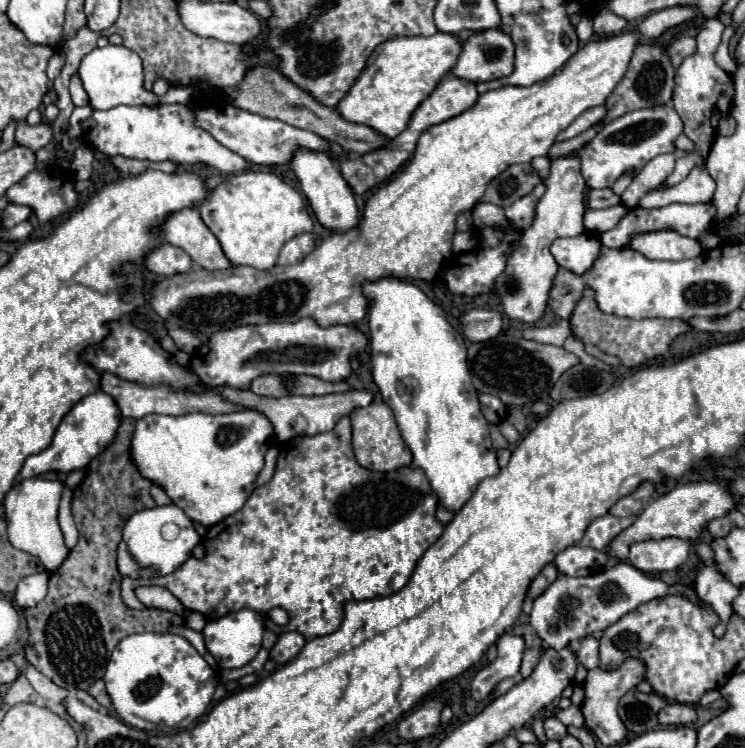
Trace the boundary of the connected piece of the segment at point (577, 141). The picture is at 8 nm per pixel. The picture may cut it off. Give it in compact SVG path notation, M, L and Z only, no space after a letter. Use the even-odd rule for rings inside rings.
M600 121L600 123L596 123L596 125L592 125L588 131L584 131L582 135L574 137L574 139L554 143L554 147L550 149L548 157L550 157L550 159L554 159L554 157L560 157L560 155L572 155L572 153L576 153L582 145L586 145L588 141L592 141L592 139L596 137L596 133L600 131L600 127L602 127L602 121Z

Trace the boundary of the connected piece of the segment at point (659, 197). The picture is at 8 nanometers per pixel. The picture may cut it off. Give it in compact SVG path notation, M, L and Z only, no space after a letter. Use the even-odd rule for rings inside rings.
M698 165L688 173L688 177L682 183L678 183L672 189L650 191L640 199L638 205L644 209L654 209L666 207L668 203L710 203L714 189L714 179L708 175L704 165Z

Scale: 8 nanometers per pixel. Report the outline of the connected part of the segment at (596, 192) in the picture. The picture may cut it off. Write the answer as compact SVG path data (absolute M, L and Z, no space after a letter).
M588 189L587 191L588 208L606 209L618 205L622 199L612 191L612 189Z

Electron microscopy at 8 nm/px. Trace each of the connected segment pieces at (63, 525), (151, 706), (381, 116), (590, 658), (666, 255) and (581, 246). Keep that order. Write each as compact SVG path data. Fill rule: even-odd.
M64 489L62 501L60 501L60 511L58 511L58 523L60 523L60 529L64 533L64 543L68 549L72 549L78 541L78 529L74 525L72 513L70 513L70 499L72 499L72 491Z
M138 633L122 639L106 667L106 691L112 699L112 705L120 719L136 729L156 729L156 727L188 727L194 719L198 719L212 701L216 691L218 675L204 661L204 657L184 639L182 635L172 633Z
M440 31L430 37L416 35L388 39L380 43L380 47L376 47L376 51L370 55L360 79L336 109L340 111L340 115L344 115L344 119L376 127L376 131L394 139L406 129L416 107L434 91L440 79L448 71L452 71L460 51L460 39Z
M590 635L588 639L582 639L580 645L576 647L574 655L576 655L576 661L580 665L584 665L586 669L596 669L600 665L600 659L598 659L598 639L594 635Z
M654 231L644 235L634 235L630 247L636 247L648 259L668 259L682 261L694 259L702 253L702 245L694 239L684 239L676 231Z
M584 233L572 239L554 239L550 253L558 265L580 275L580 271L588 271L588 267L592 267L592 259L596 259L596 247L600 247L598 237Z

